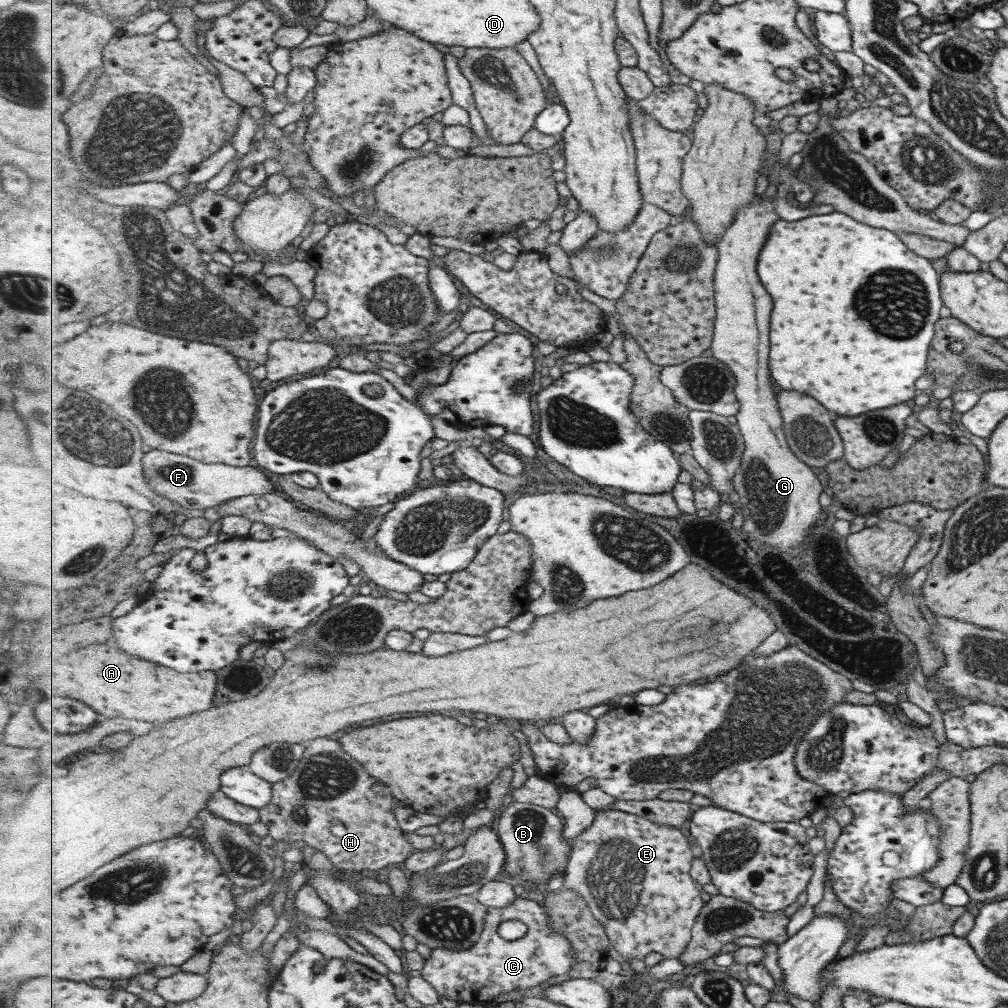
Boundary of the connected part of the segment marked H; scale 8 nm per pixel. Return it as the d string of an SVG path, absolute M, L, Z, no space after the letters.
M317 738L307 744L297 770L289 778L274 784L272 802L260 809L260 822L269 826L270 836L276 841L302 840L307 846L327 854L337 868L367 872L389 864L401 866L417 850L409 842L411 838L403 835L406 830L395 814L395 809L403 806L402 802L392 793L375 793L373 786L377 782L379 780L369 776L357 760L343 752L337 740Z

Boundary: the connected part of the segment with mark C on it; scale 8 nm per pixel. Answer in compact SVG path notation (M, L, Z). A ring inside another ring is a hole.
M517 896L507 907L489 907L485 915L485 927L479 942L468 949L439 947L432 950L421 969L421 976L429 981L445 1000L462 1004L485 1006L501 994L515 990L529 990L535 986L549 984L555 976L565 976L577 962L576 950L571 939L551 927L551 917L546 906L535 900ZM507 920L520 920L527 932L515 940L505 940L499 934L499 926Z

